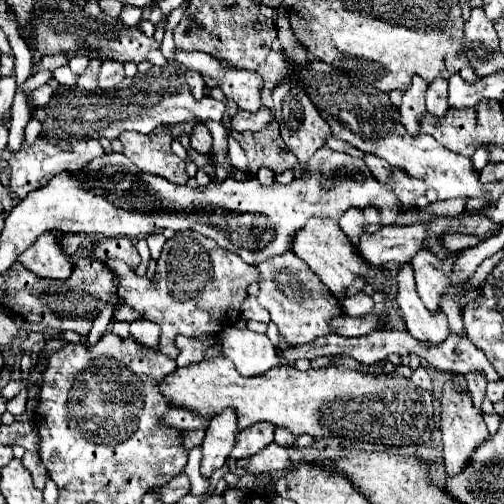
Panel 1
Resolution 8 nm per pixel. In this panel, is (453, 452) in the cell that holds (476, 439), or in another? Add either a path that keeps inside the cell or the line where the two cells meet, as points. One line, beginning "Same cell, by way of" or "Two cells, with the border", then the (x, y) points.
Same cell, by way of (464, 441)

